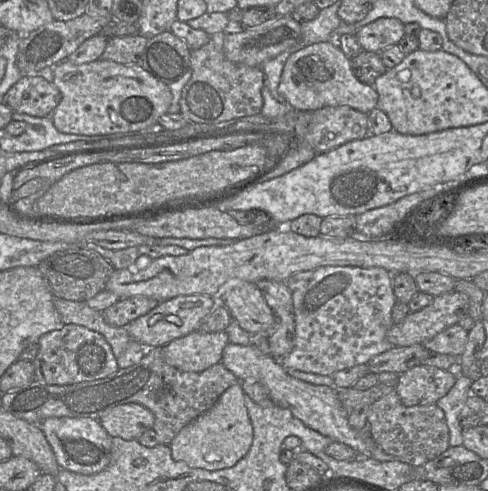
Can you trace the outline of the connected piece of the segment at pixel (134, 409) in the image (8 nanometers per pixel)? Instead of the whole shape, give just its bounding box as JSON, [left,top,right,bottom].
[99,403,154,440]

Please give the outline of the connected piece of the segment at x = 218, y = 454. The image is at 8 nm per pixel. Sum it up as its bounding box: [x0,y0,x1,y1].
[170,381,253,471]

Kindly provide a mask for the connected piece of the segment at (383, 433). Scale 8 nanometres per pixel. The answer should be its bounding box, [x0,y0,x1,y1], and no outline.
[368,388,450,467]

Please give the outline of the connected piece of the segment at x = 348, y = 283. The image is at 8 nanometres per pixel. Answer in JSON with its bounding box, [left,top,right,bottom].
[278,266,397,376]

